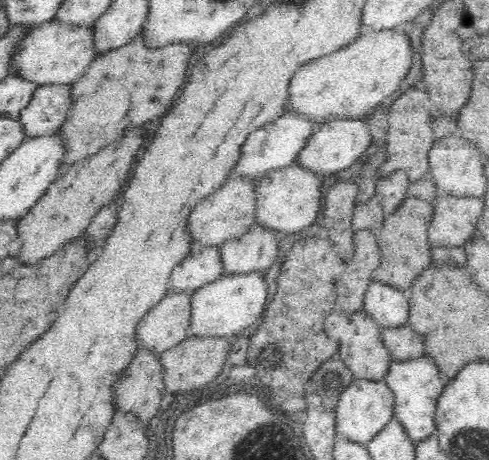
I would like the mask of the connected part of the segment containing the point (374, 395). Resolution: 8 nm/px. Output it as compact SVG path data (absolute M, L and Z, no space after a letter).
M354 378L348 388L340 392L333 412L336 418L336 436L364 444L368 439L374 438L388 424L387 422L392 420L394 396L383 381Z

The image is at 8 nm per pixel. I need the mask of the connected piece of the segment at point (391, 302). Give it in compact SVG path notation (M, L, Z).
M372 280L364 292L364 310L382 328L397 327L407 324L408 298L403 291Z

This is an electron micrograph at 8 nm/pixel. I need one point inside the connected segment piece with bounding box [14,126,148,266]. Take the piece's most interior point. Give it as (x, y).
(63, 212)

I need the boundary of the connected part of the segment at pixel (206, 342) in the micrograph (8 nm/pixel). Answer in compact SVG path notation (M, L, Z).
M189 335L171 349L159 353L164 391L178 394L212 383L220 374L222 362L228 360L224 358L228 354L228 346L230 346L228 342L227 338L196 338Z

